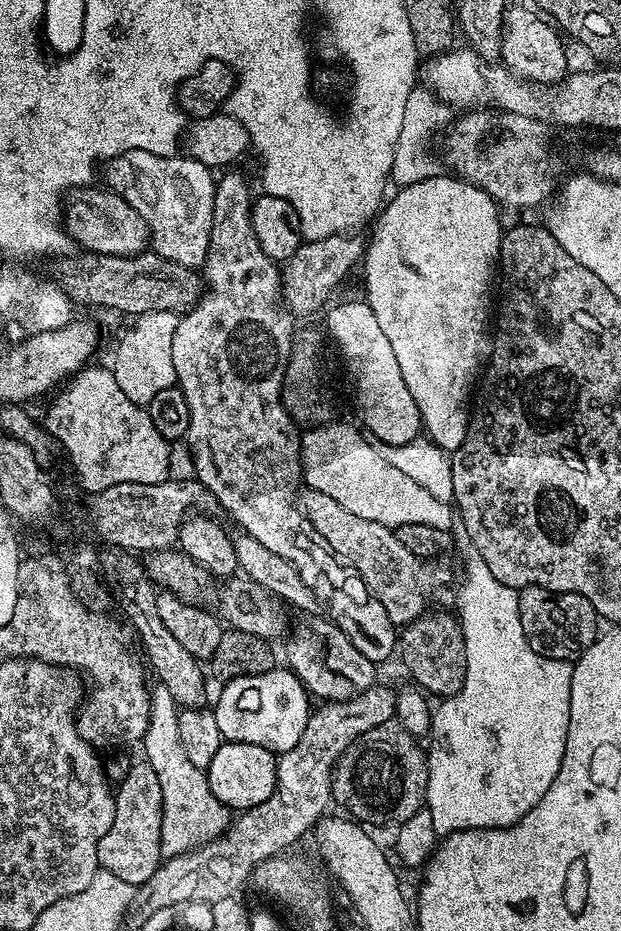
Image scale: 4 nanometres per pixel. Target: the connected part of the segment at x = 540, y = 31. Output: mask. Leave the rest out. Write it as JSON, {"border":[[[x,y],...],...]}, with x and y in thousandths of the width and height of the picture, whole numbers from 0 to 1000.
{"border":[[[820,8],[813,12],[812,42],[805,45],[805,64],[810,72],[836,82],[839,86],[850,86],[865,92],[900,91],[916,76],[913,75],[915,56],[908,53],[907,45],[902,44],[903,35],[868,12],[852,9]]]}

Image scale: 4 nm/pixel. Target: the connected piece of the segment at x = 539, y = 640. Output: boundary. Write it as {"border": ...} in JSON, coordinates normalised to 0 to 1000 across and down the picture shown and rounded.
{"border":[[[853,629],[836,633],[834,664],[841,664],[841,681],[847,690],[866,701],[887,709],[928,710],[944,697],[960,689],[963,682],[963,663],[957,651],[937,638],[929,636],[894,636],[873,629]]]}

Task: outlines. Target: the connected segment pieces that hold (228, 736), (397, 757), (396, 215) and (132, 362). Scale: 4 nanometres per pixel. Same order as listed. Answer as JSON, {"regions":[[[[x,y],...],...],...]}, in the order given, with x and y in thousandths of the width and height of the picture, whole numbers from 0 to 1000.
{"regions":[[[[446,715],[428,724],[385,726],[359,738],[345,755],[345,764],[351,784],[362,796],[403,797],[409,801],[428,801],[428,806],[446,810],[480,801],[480,793],[486,793],[499,768],[499,744],[469,718]]],[[[636,772],[623,773],[618,778],[602,780],[589,788],[573,794],[572,799],[548,811],[535,827],[535,858],[556,868],[565,880],[588,886],[625,885],[643,887],[667,879],[670,872],[684,867],[689,854],[689,814],[678,796],[662,791],[659,786]]],[[[704,187],[686,191],[680,195],[649,199],[638,212],[626,214],[617,220],[615,227],[604,233],[605,246],[599,249],[599,259],[591,259],[583,276],[586,288],[586,314],[589,325],[596,333],[602,333],[602,342],[609,342],[609,350],[615,352],[622,363],[628,365],[628,373],[634,376],[634,385],[641,387],[641,394],[647,397],[647,406],[654,406],[654,416],[673,436],[676,454],[691,473],[696,473],[720,488],[731,487],[738,479],[744,479],[744,470],[750,470],[757,435],[763,430],[763,414],[775,407],[776,401],[792,385],[794,358],[789,356],[789,335],[786,339],[786,317],[795,314],[795,293],[802,288],[805,278],[805,245],[807,224],[797,215],[770,200],[736,191],[733,188]]],[[[254,333],[217,340],[211,345],[213,352],[195,359],[193,371],[187,374],[187,388],[179,388],[177,394],[190,415],[196,415],[196,423],[203,423],[209,432],[237,436],[248,423],[283,412],[280,354],[287,354],[288,345],[285,336]]]]}

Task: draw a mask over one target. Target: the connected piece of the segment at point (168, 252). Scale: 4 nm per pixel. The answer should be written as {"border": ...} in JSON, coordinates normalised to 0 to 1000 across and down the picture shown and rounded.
{"border":[[[209,161],[200,163],[195,168],[184,168],[179,172],[166,177],[167,189],[174,192],[172,201],[179,205],[188,206],[196,214],[209,221],[216,221],[216,226],[222,226],[222,230],[229,230],[233,240],[238,241],[238,252],[242,255],[243,270],[251,271],[261,277],[267,277],[274,281],[287,281],[287,286],[300,286],[317,290],[327,289],[329,279],[335,276],[335,265],[338,264],[338,243],[341,242],[341,214],[348,207],[349,190],[345,188],[343,182],[325,178],[325,174],[309,171],[301,165],[285,165],[280,168],[256,168],[246,163],[235,161]]]}

